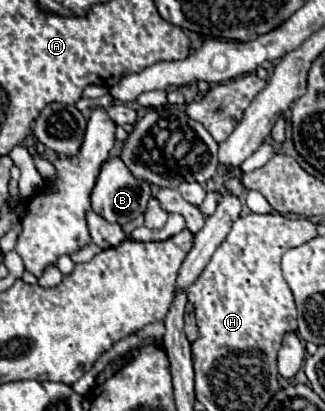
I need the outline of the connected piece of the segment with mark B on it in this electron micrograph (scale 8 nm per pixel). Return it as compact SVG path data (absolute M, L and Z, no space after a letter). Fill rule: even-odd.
M112 157L108 159L98 173L98 179L94 183L94 189L90 193L90 203L92 203L92 211L96 211L100 217L104 217L110 223L118 223L118 225L126 225L130 221L134 221L140 213L144 213L148 199L152 197L150 193L150 183L146 181L138 181L134 177L130 177L130 171L126 169L126 165L122 163L120 157Z

